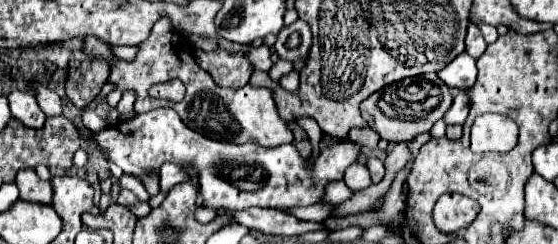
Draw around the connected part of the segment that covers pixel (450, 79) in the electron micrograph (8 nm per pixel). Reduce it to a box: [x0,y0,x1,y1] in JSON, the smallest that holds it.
[439,52,477,88]

